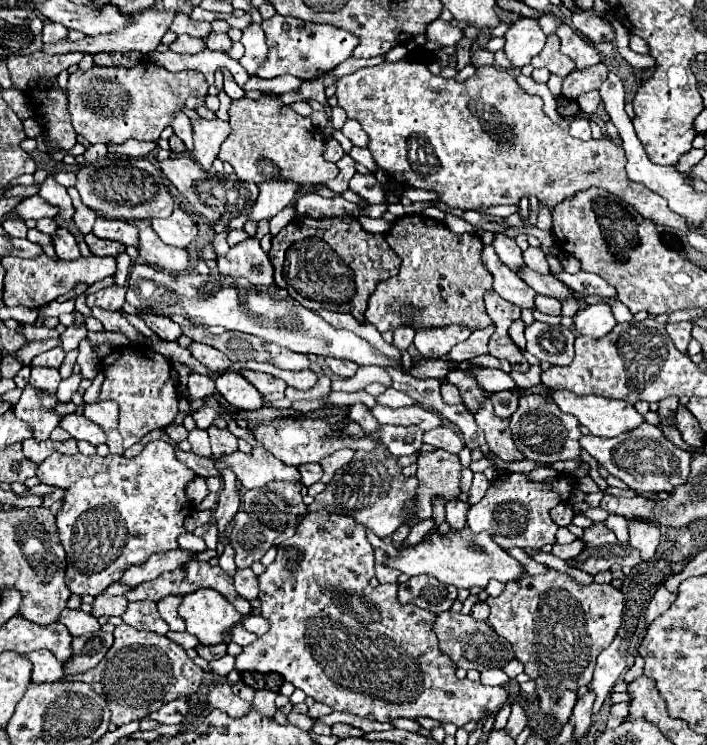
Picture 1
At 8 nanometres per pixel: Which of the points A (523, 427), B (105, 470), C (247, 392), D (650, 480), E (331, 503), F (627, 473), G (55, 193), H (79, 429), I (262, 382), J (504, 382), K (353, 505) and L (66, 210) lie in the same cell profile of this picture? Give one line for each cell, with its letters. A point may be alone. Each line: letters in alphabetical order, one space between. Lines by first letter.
A
B
C
D F
E K
G L
H
I
J

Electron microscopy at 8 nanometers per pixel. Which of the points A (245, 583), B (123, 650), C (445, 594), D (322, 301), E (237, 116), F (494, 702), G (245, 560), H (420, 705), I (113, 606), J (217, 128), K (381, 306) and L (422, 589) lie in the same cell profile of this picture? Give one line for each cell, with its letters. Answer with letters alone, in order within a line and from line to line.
A
B
C L
D
E
F H
G
I
J
K

